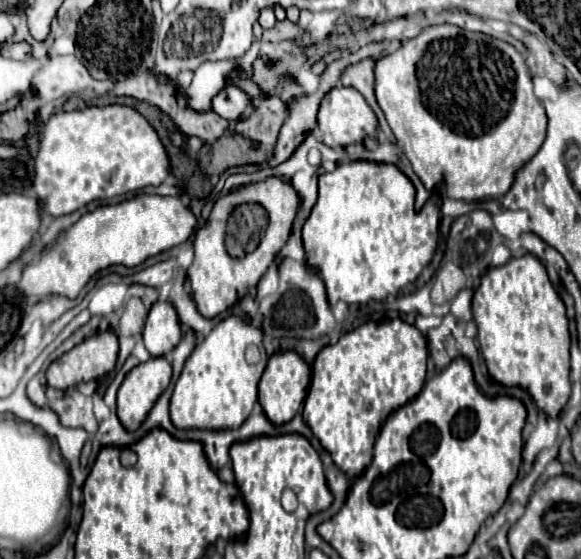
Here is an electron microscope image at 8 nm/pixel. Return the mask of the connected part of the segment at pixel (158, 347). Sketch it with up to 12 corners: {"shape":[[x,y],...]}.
{"shape":[[153,303],[143,343],[151,357],[167,355],[181,341],[175,307]]}

